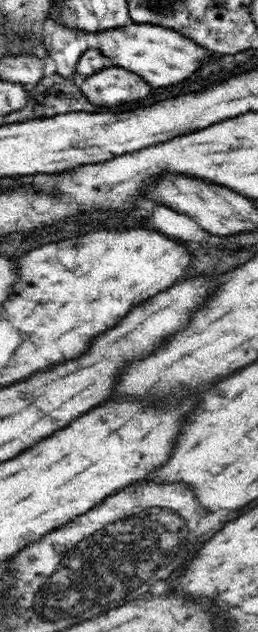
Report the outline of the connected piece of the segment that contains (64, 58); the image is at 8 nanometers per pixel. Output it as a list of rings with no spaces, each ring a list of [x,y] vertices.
[[[58,17],[53,19],[56,30],[51,36],[48,54],[55,62],[57,73],[64,78],[72,79],[72,76],[77,73],[76,67],[80,56],[88,50],[86,43],[88,33],[60,23]]]

